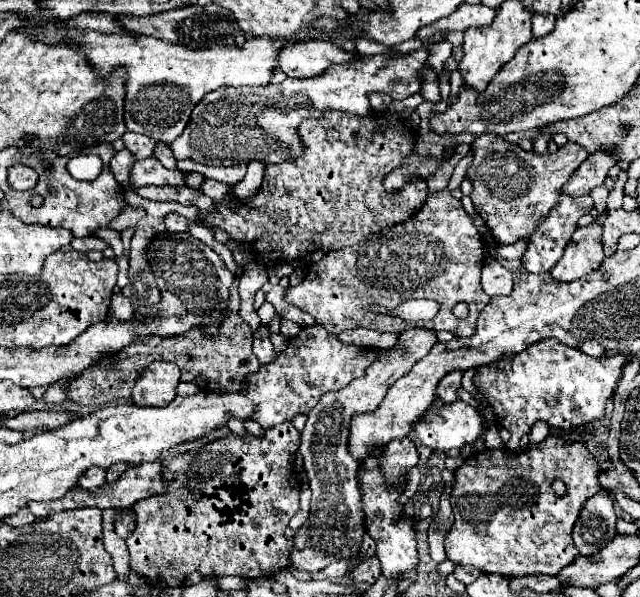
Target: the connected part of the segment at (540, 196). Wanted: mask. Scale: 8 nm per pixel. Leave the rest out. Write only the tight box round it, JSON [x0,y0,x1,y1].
[467,133,587,247]

